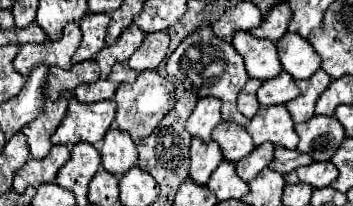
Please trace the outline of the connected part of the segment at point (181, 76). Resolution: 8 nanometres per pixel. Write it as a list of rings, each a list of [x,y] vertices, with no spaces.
[[[202,25],[200,29],[190,33],[178,45],[178,49],[170,55],[166,69],[168,69],[168,75],[178,79],[188,91],[196,93],[196,97],[208,97],[208,95],[218,97],[222,101],[222,119],[224,121],[234,121],[238,125],[248,123],[248,119],[236,107],[236,97],[248,81],[244,61],[242,61],[240,53],[232,47],[232,43],[220,41],[220,37],[216,37],[212,33],[210,25]]]

